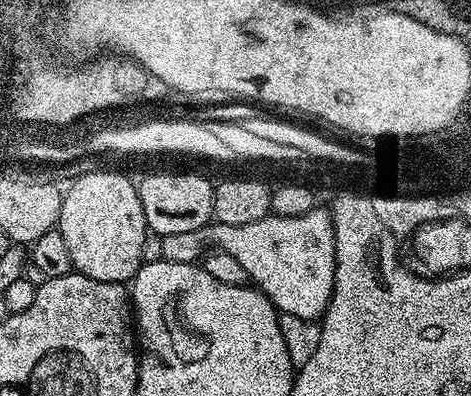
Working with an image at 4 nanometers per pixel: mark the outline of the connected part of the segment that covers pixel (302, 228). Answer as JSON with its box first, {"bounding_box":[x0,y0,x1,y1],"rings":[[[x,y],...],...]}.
{"bounding_box":[161,209,336,321],"rings":[[[313,209],[298,216],[280,216],[273,213],[248,225],[224,225],[211,221],[192,233],[172,233],[161,236],[162,258],[169,263],[197,264],[208,249],[217,249],[236,257],[244,265],[250,283],[263,291],[272,305],[283,315],[304,317],[315,321],[325,315],[336,269],[334,223],[329,210]]]}

